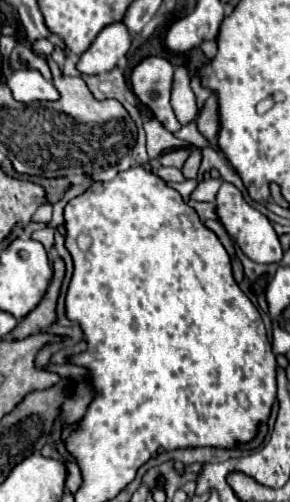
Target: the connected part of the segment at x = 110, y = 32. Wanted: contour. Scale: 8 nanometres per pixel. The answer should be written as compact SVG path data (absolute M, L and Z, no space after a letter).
M122 21L106 25L98 33L94 43L88 47L88 51L82 53L76 65L78 71L86 75L94 75L94 73L106 73L114 69L118 59L124 57L126 51L130 49L130 39L132 35Z

